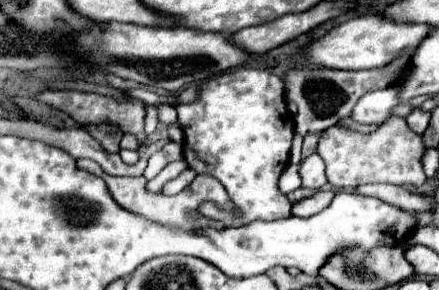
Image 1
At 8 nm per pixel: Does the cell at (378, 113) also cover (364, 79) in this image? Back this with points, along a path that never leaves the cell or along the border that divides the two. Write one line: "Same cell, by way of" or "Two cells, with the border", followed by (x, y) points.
Two cells, with the border (351, 117), (353, 108), (356, 106), (356, 103), (365, 94), (368, 94), (369, 92), (375, 90), (388, 88), (390, 85), (395, 84)

